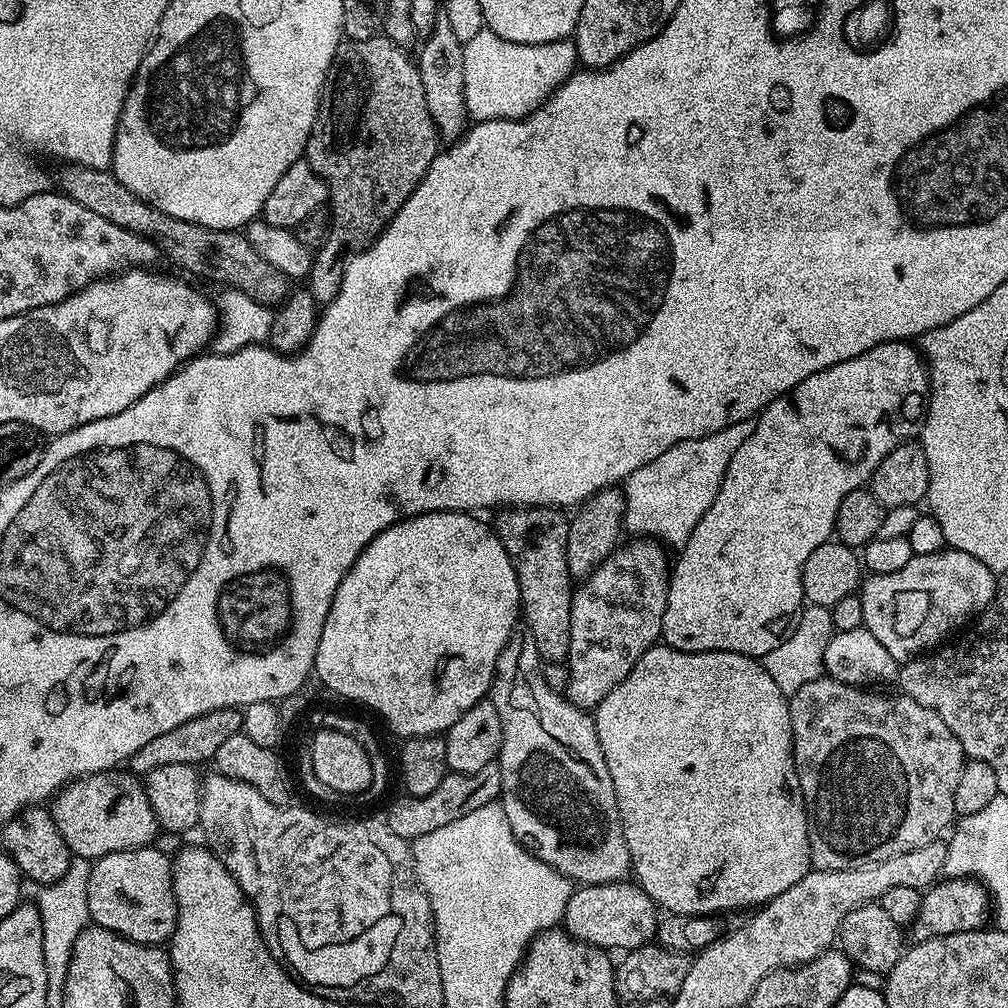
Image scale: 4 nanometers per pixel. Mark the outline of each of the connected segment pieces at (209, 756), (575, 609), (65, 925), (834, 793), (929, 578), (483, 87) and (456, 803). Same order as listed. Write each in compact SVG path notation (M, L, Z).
M223 708L222 710L214 710L205 716L194 718L190 722L182 722L182 726L178 726L174 730L170 730L166 734L158 734L158 738L146 742L146 746L141 746L126 761L127 771L135 774L137 777L143 778L149 772L158 770L158 766L170 766L171 764L190 764L193 766L201 766L207 762L215 761L218 746L222 746L222 742L234 738L234 734L241 732L243 711L235 708Z
M632 538L629 544L623 544L621 543L615 547L598 567L593 569L584 579L581 579L578 587L572 594L572 605L570 606L570 650L566 657L566 683L563 685L562 692L575 708L583 708L585 710L597 708L606 698L606 694L610 694L610 690L614 690L614 686L618 686L622 682L622 678L626 678L626 674L630 674L630 670L634 670L638 658L642 658L642 654L646 654L646 650L653 647L662 636L662 618L664 617L666 602L668 601L670 556L668 560L667 554L664 553L667 552L665 545L651 538Z
M73 857L66 874L58 882L39 886L32 881L24 880L20 884L21 895L35 904L39 910L39 916L42 918L43 956L49 980L49 995L54 998L63 995L70 956L52 956L52 940L56 940L56 944L64 944L64 948L68 948L69 952L72 953L78 934L89 925L91 916L88 898L91 865L91 861L84 859L84 857Z
M825 674L814 682L806 682L793 696L788 697L790 710L790 726L792 727L792 753L795 755L795 768L802 786L804 805L807 808L808 837L810 838L812 868L815 871L842 870L861 868L872 865L874 862L894 858L894 854L906 854L906 850L914 850L918 846L926 846L931 840L941 835L944 827L947 829L953 823L956 811L954 810L954 790L958 787L958 774L962 774L965 762L964 751L954 738L950 726L934 714L926 706L914 702L909 696L895 694L887 696L884 690L869 690L864 686L843 684Z
M945 547L943 552L913 555L910 562L902 566L902 570L894 570L894 574L872 574L861 583L858 595L862 602L864 627L870 634L874 634L874 638L878 638L878 642L882 642L882 646L886 646L886 650L890 650L897 662L910 660L935 649L941 642L949 639L948 632L955 628L963 629L963 624L968 619L971 621L983 612L996 595L997 583L997 577L985 564L965 552Z
M487 30L474 34L474 38L470 38L470 42L464 45L464 97L466 98L468 115L476 122L482 120L523 120L524 117L529 116L535 108L539 108L540 105L552 95L552 92L563 80L567 80L568 77L572 75L577 64L576 45L571 39L555 40L554 42L546 42L545 44L515 44Z
M493 762L482 766L482 770L474 770L474 774L449 772L438 782L434 790L425 796L400 794L400 797L388 808L386 823L394 834L403 840L414 841L422 834L430 834L430 830L438 830L438 826L447 826L450 822L458 822L458 818L466 818L470 810L478 810L478 806L493 803L500 795L500 766Z

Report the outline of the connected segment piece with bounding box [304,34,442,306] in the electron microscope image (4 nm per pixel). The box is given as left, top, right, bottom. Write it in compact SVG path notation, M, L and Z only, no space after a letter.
M383 34L366 38L366 42L344 40L338 46L324 80L316 121L308 145L304 147L308 165L328 187L327 203L332 218L326 242L315 249L312 269L306 279L308 293L316 299L317 305L329 304L336 297L348 261L356 253L364 251L388 227L389 220L408 201L441 147L442 141L426 110L417 61L413 57L411 60L404 52L407 51L401 45L387 40Z

